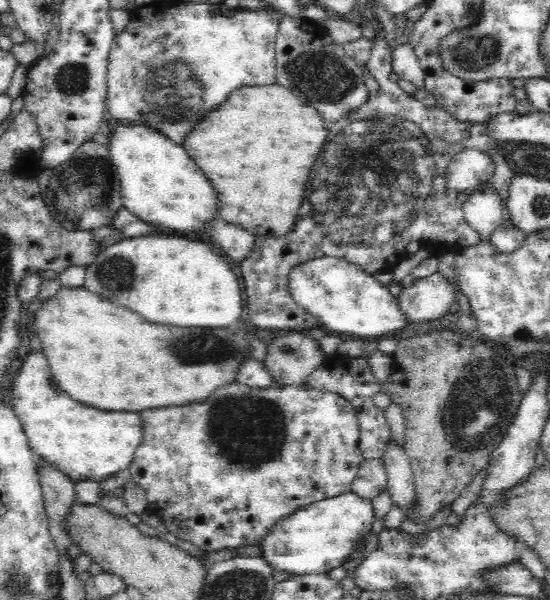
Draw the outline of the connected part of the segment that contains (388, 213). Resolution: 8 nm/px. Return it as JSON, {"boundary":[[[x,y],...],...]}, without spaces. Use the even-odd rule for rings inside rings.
{"boundary":[[[376,29],[370,43],[370,59],[365,69],[377,81],[378,91],[346,119],[332,123],[326,149],[310,175],[310,195],[306,195],[310,201],[302,201],[296,227],[284,237],[256,236],[252,253],[239,264],[247,295],[245,319],[250,326],[260,327],[258,331],[287,329],[303,333],[316,325],[320,327],[319,318],[298,304],[290,292],[290,273],[306,261],[334,257],[353,263],[372,276],[391,271],[395,262],[406,256],[406,247],[412,241],[425,245],[434,258],[476,245],[482,237],[466,222],[462,209],[468,194],[456,197],[452,203],[442,195],[445,165],[463,149],[476,148],[494,162],[493,177],[475,188],[491,187],[501,197],[502,221],[490,237],[494,247],[510,253],[524,241],[525,233],[514,227],[507,208],[509,187],[515,175],[498,155],[498,141],[490,134],[488,124],[457,120],[437,103],[426,107],[390,80],[393,49],[386,40],[386,32]],[[429,209],[438,213],[436,221],[428,219]]]}

